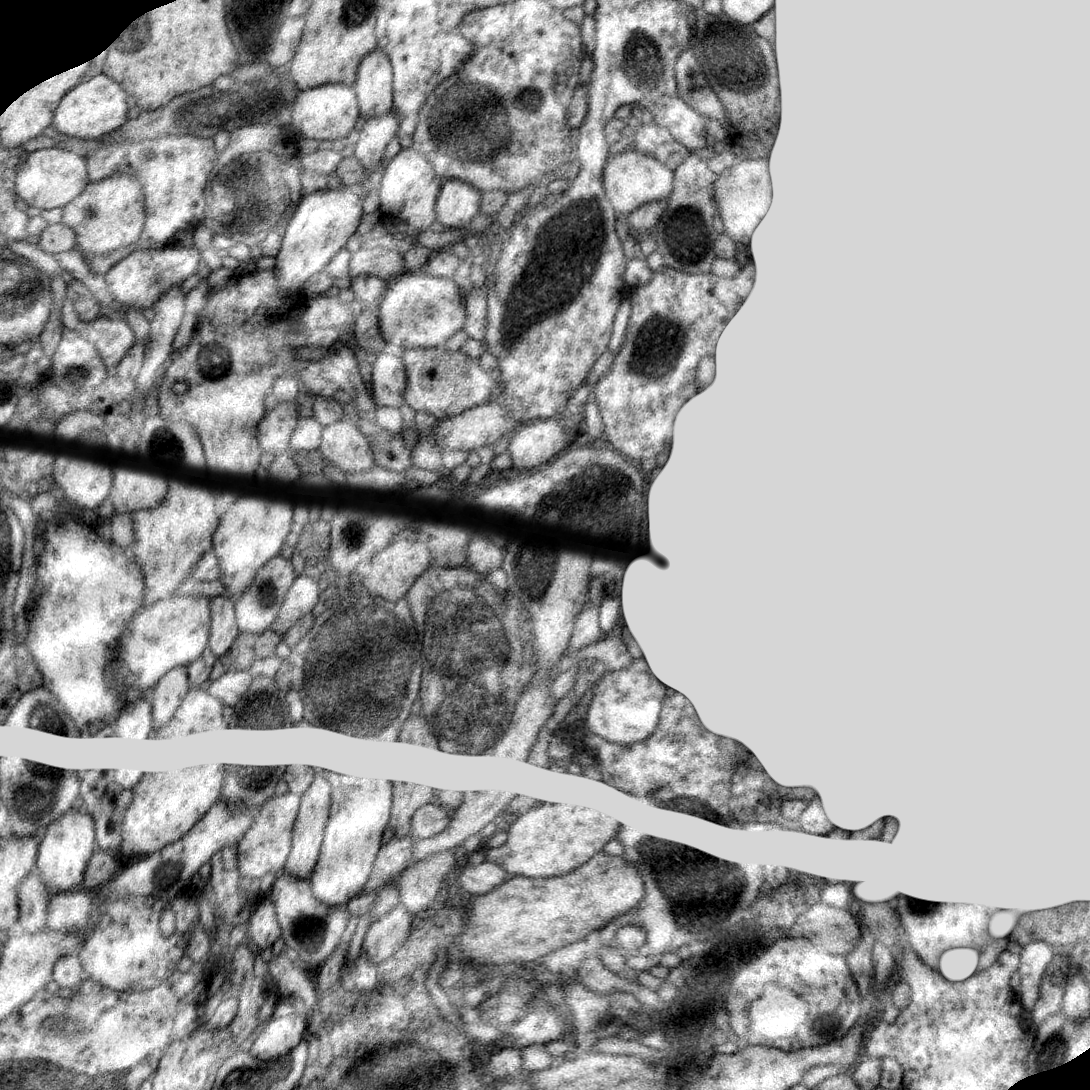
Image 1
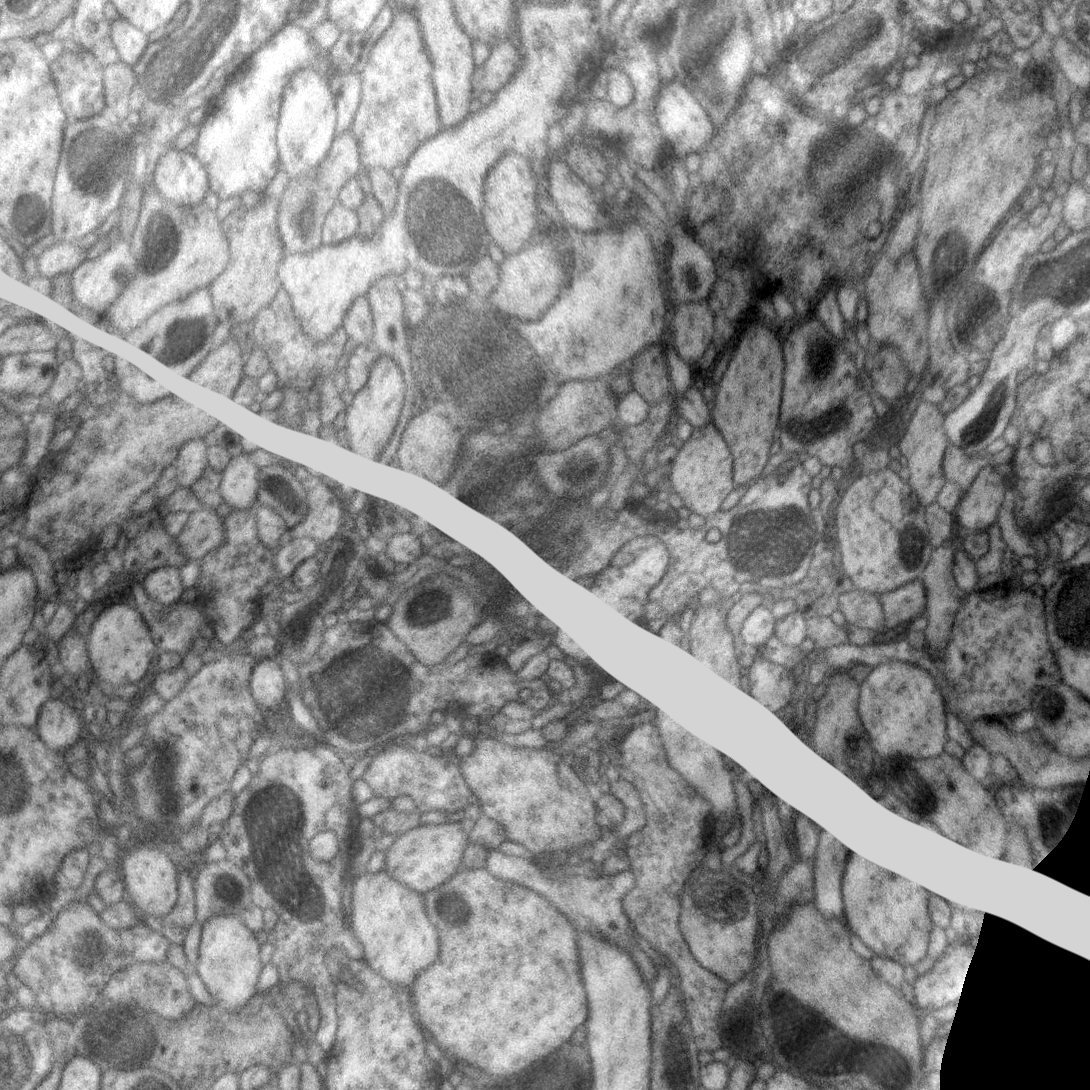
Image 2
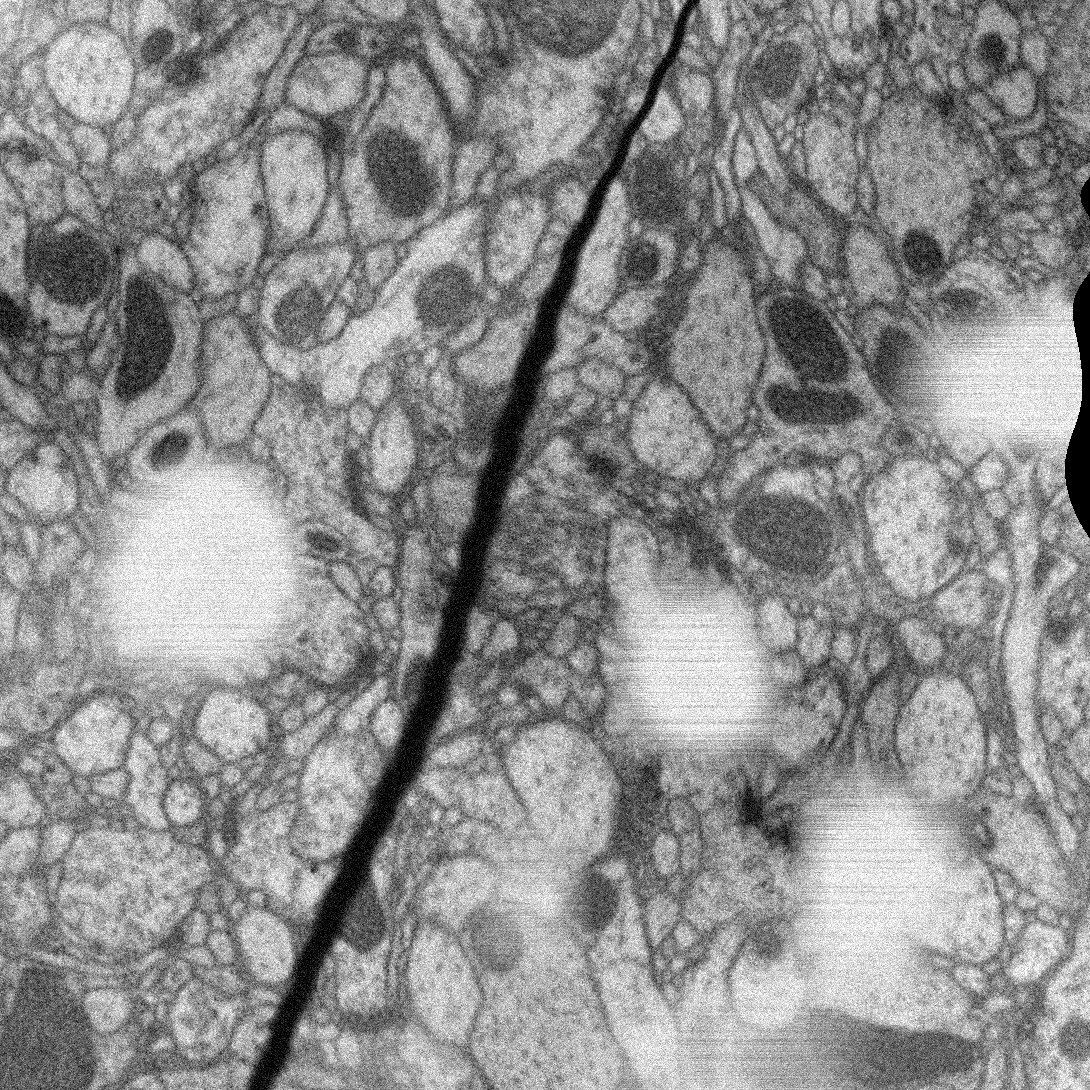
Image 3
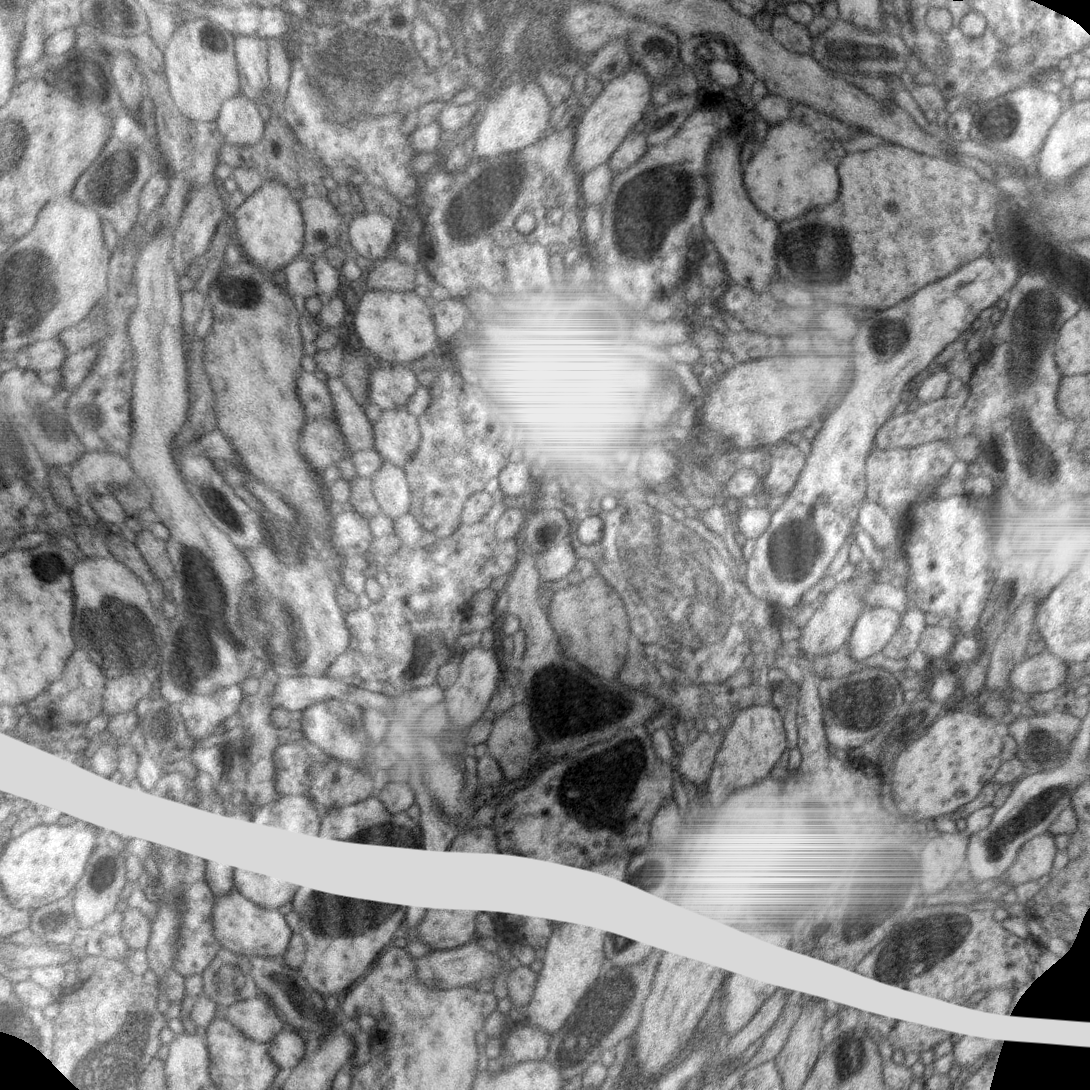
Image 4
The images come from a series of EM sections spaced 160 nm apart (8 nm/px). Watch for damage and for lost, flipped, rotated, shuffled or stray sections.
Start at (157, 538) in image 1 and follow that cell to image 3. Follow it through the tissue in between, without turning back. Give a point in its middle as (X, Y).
(234, 382)

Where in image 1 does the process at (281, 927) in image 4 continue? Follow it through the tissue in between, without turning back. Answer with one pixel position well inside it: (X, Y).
(69, 844)

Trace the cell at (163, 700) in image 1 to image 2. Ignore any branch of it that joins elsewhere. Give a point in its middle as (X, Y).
(301, 212)

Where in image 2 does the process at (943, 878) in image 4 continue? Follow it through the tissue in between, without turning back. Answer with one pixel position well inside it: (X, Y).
(922, 440)

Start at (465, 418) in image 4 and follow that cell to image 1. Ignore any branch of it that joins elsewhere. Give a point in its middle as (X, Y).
(483, 424)

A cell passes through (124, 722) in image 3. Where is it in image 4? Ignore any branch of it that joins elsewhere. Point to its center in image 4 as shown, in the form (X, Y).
(270, 230)

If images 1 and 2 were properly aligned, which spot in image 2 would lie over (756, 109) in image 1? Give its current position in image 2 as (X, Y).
(173, 1028)

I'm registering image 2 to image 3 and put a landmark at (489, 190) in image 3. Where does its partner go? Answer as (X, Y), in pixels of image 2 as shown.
(473, 133)

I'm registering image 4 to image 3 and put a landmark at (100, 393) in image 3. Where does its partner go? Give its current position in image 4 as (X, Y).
(157, 539)

